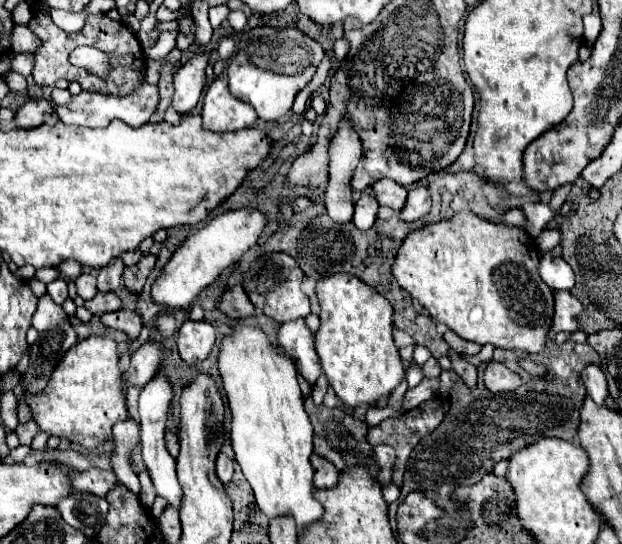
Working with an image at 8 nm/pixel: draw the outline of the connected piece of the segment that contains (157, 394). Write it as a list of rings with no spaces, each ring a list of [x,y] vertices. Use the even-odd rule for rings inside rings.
[[[160,368],[156,376],[140,390],[140,428],[142,428],[142,458],[144,464],[152,476],[154,488],[158,496],[166,498],[168,504],[180,508],[182,500],[182,488],[176,478],[176,460],[168,454],[166,444],[164,444],[164,430],[166,430],[166,418],[168,418],[168,408],[172,400],[172,386],[166,376],[166,372]]]

